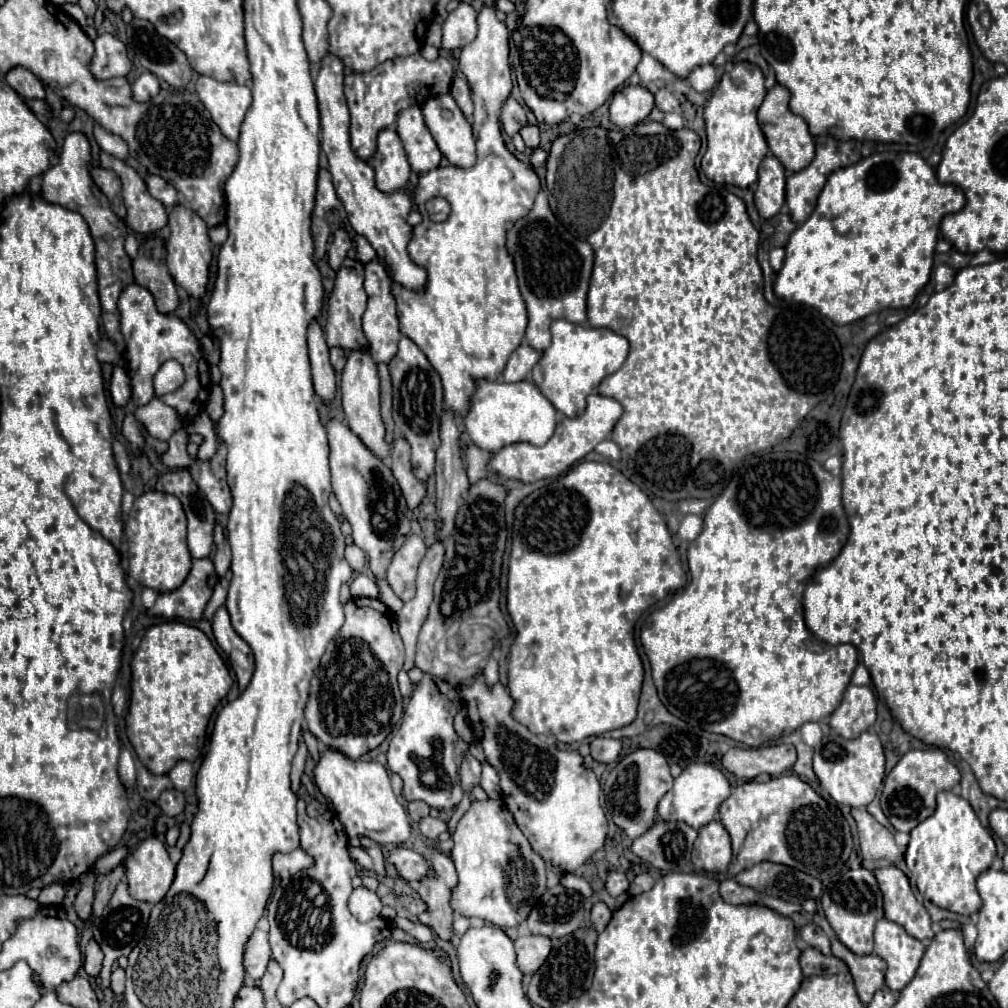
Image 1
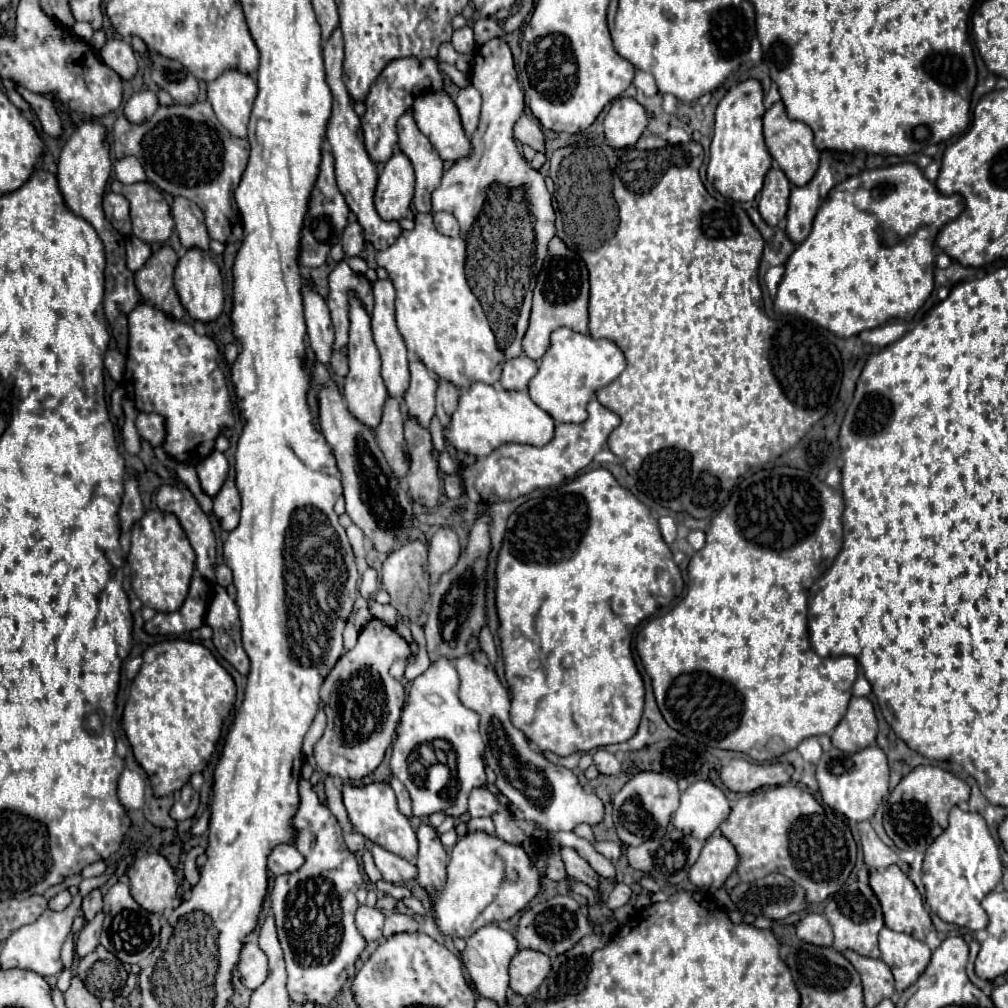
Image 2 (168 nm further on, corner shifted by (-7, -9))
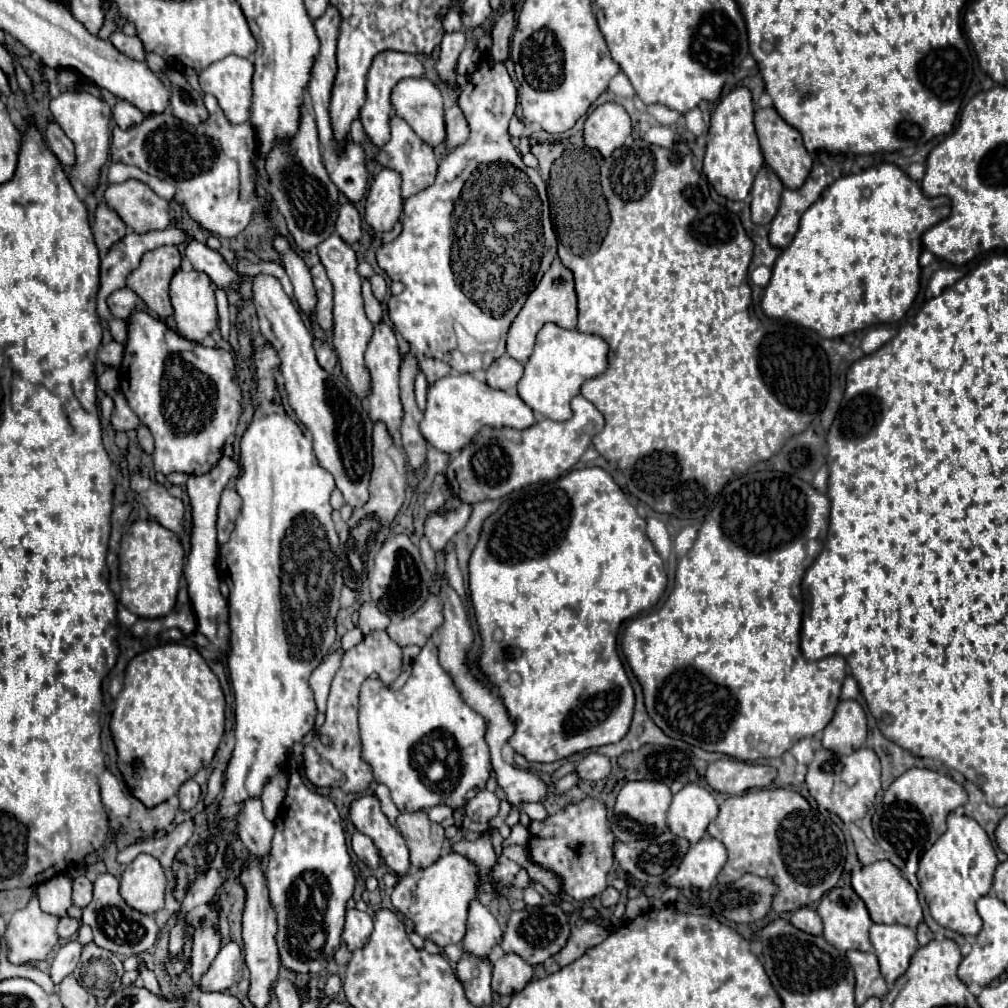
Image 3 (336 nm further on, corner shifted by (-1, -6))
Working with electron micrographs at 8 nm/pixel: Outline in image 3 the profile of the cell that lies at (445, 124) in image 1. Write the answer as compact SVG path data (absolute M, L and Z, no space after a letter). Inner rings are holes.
M403 79L391 95L393 107L409 127L431 147L445 143L443 95L429 79Z

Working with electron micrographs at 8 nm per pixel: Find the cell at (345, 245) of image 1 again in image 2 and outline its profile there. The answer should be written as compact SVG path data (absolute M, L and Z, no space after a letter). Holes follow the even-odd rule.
M359 222L347 224L347 228L345 228L345 232L343 232L343 240L341 240L347 258L357 256L357 254L363 250L363 242L365 242L365 240L363 240L363 228L361 228L361 224L359 224Z

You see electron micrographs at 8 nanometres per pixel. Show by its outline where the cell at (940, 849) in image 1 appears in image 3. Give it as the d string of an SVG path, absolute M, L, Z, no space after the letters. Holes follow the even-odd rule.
M951 813L947 817L947 831L919 859L917 879L933 919L941 927L953 929L965 937L975 937L981 931L981 917L975 909L975 901L989 893L997 863L993 845L983 827L967 815Z

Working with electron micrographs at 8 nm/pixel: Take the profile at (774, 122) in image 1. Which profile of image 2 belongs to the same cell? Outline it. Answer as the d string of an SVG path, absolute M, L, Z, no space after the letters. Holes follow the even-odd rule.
M775 102L763 116L763 134L765 134L765 144L767 144L769 154L779 164L779 168L787 174L787 180L793 186L805 186L813 178L813 174L819 166L819 152L813 146L811 128L803 122L789 120L785 114L783 102Z

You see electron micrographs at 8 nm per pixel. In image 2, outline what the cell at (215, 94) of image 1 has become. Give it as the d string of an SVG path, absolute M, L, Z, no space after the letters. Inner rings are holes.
M233 68L225 70L207 86L207 100L213 104L219 122L239 138L247 136L247 124L255 94L257 84L253 76Z

